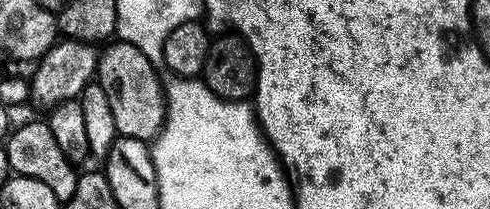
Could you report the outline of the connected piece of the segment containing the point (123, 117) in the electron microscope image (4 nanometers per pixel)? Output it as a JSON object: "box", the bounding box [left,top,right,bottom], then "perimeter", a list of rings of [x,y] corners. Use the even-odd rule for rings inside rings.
{"box":[96,40,166,143],"perimeter":[[[114,40],[106,48],[98,55],[96,84],[104,88],[104,96],[108,96],[115,131],[123,138],[135,138],[145,143],[157,139],[166,124],[166,91],[163,79],[158,79],[159,67],[144,56],[140,48],[127,42]]]}

